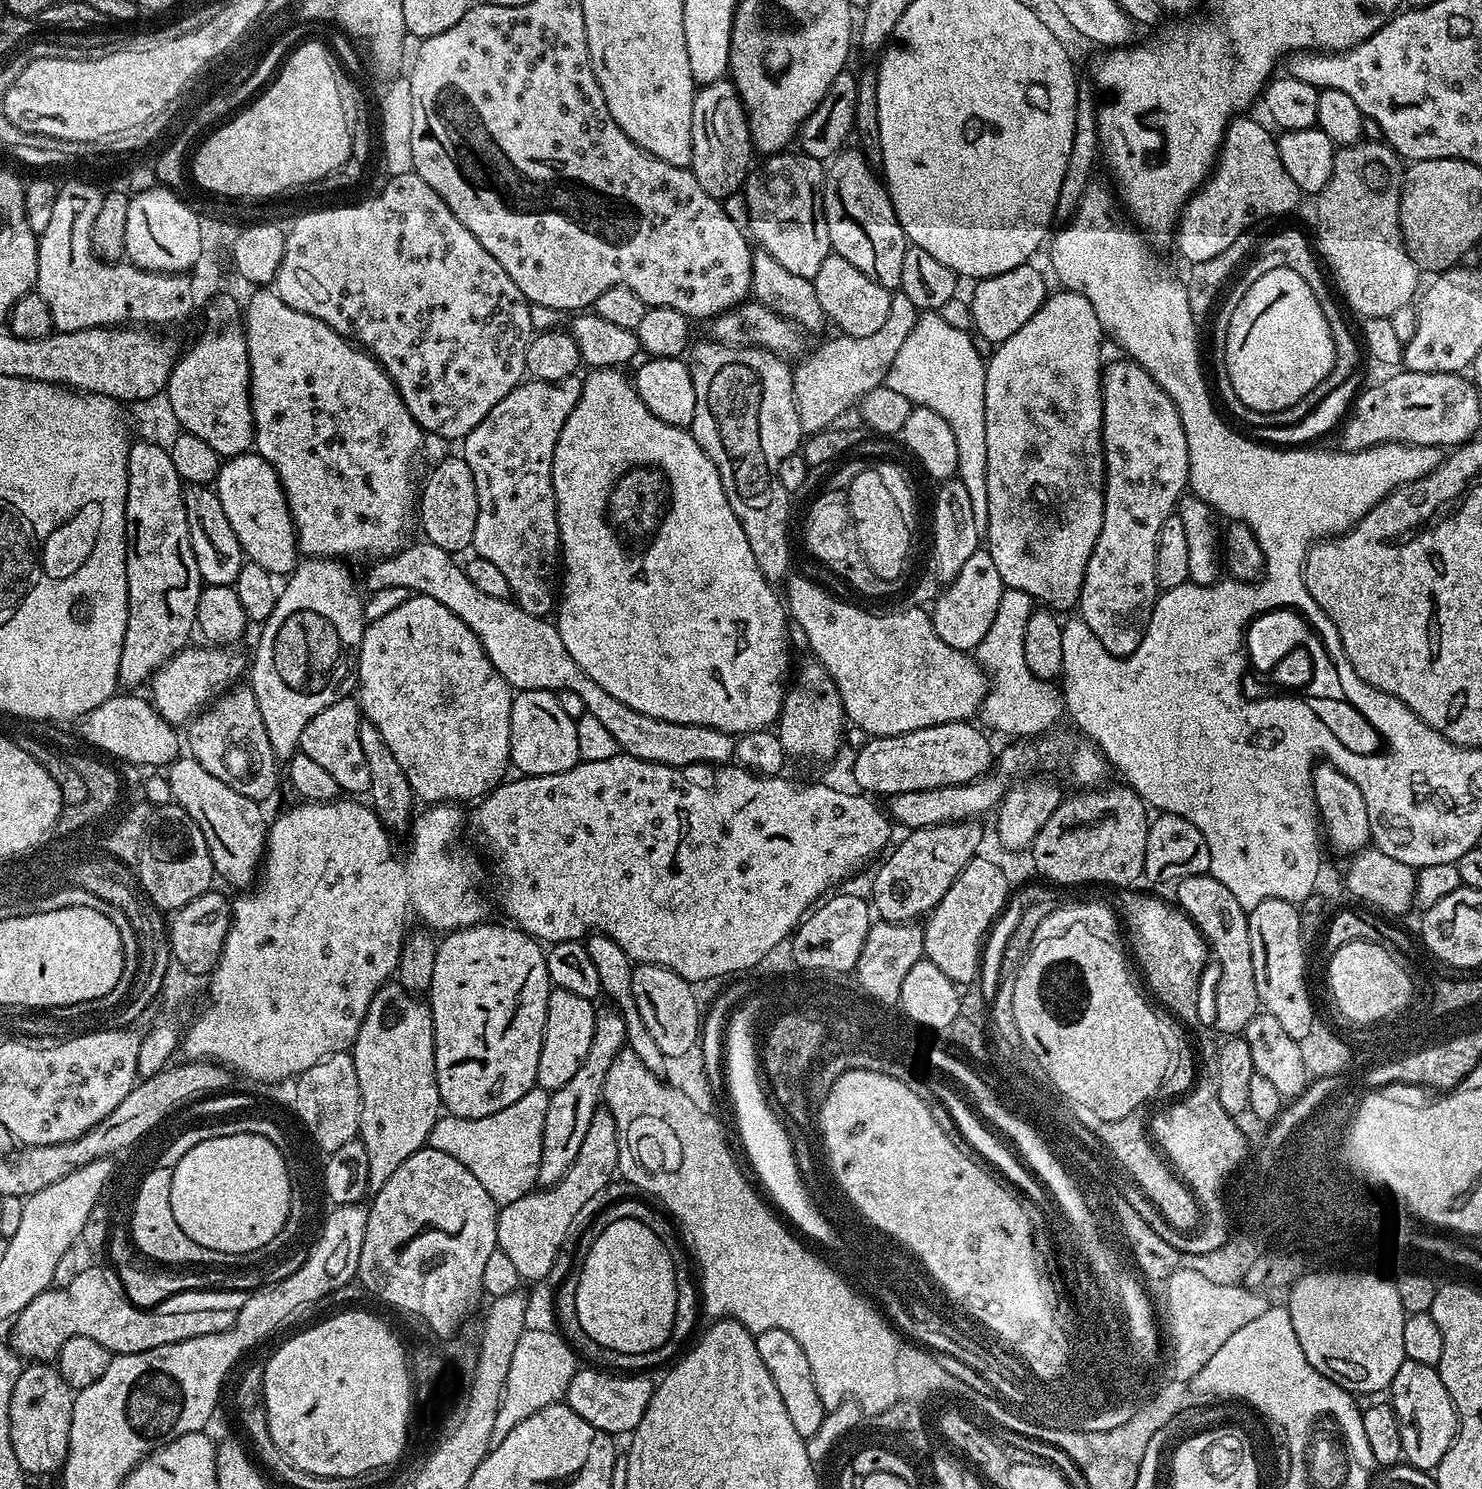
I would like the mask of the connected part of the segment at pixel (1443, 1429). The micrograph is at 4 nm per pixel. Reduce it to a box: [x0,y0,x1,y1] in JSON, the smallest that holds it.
[1390,1358,1458,1470]

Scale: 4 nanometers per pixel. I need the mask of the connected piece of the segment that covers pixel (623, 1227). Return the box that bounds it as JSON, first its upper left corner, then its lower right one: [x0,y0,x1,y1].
[574,1220,676,1356]

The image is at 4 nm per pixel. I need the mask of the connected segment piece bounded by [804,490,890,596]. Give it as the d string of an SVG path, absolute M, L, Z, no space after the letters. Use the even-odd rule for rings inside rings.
M847 491L840 492L824 492L812 505L808 508L808 517L804 520L804 544L808 547L808 552L820 564L825 564L830 571L836 576L841 576L846 583L852 588L857 588L864 596L884 596L890 588L889 581L878 578L878 574L874 574L874 570L870 570L870 566L864 560L862 550L858 546L858 538L856 537L856 527L852 521L850 514L850 506L848 505Z

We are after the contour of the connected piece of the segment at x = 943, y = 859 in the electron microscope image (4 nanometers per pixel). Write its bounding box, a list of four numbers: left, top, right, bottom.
[872,820,984,923]

